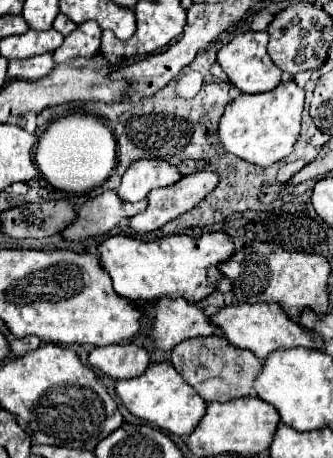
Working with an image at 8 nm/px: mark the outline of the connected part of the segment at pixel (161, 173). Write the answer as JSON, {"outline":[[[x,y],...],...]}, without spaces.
{"outline":[[[135,160],[123,174],[117,194],[123,202],[139,202],[153,188],[163,188],[181,180],[175,166],[165,160]]]}

